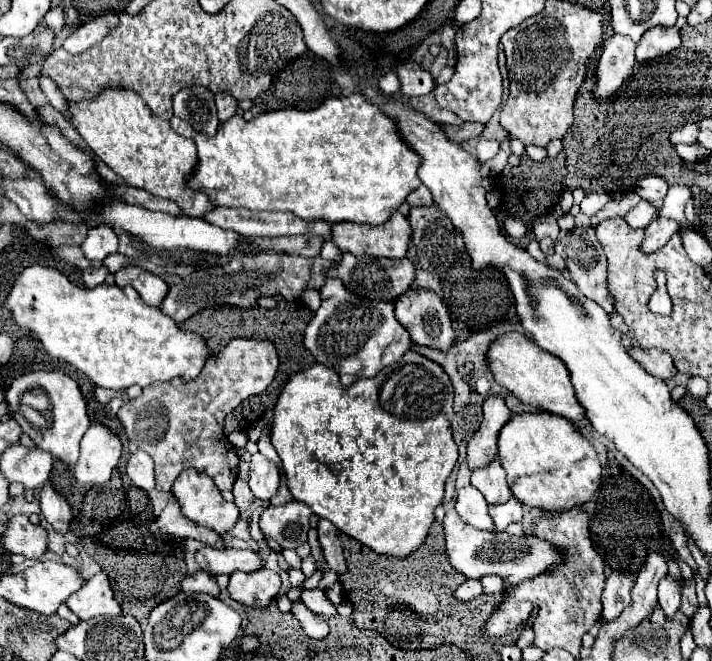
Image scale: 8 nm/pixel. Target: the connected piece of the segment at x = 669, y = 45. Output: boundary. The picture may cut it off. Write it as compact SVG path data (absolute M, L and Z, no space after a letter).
M657 25L657 29L649 29L649 33L645 33L645 37L641 37L641 41L637 43L637 61L647 61L653 57L667 55L679 45L681 45L681 39L679 39L677 27L661 29Z

